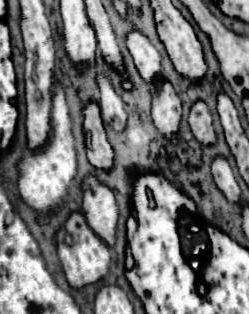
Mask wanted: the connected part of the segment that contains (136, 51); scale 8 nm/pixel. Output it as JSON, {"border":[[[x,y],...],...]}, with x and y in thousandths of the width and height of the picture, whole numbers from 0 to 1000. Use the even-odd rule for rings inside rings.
{"border":[[[526,96],[502,108],[502,146],[510,146],[518,172],[534,178],[534,197],[558,223],[566,248],[606,261],[647,229],[647,185],[639,185],[639,166],[622,159],[622,146],[558,96]]]}

